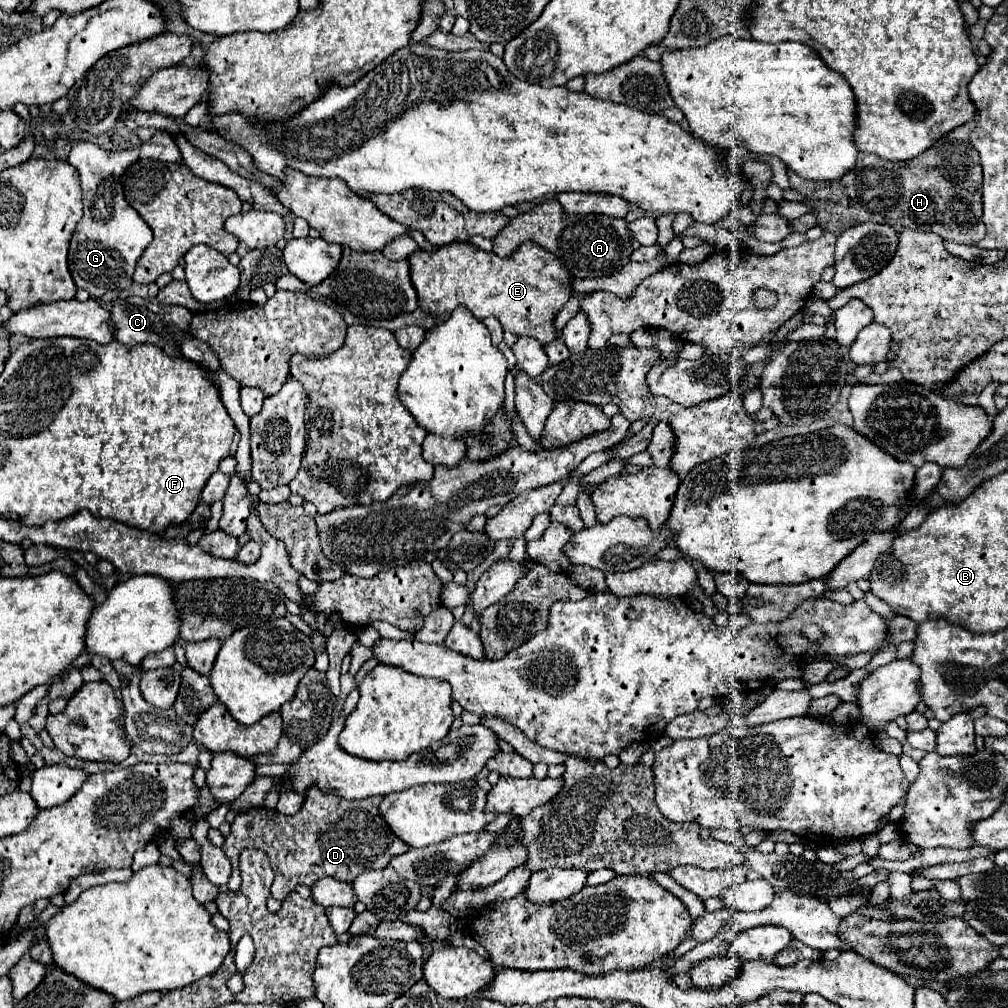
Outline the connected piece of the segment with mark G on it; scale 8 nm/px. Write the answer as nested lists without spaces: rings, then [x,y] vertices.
[[[165,131],[155,133],[137,149],[105,151],[95,143],[77,143],[69,153],[69,163],[79,171],[83,187],[83,219],[77,223],[71,239],[69,269],[75,285],[91,293],[93,299],[103,297],[107,291],[127,289],[133,283],[137,259],[153,241],[151,227],[137,215],[137,211],[133,211],[133,207],[129,207],[123,197],[123,185],[119,185],[119,177],[125,169],[141,157],[157,157],[165,163],[183,163],[175,139]]]

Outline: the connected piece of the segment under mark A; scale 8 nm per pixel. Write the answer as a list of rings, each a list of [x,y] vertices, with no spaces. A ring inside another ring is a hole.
[[[547,199],[533,205],[527,213],[519,213],[497,233],[493,239],[493,253],[497,257],[507,257],[517,249],[517,243],[535,241],[549,253],[561,259],[571,277],[605,277],[619,271],[629,263],[629,229],[625,219],[615,219],[607,215],[567,215],[557,199]]]

